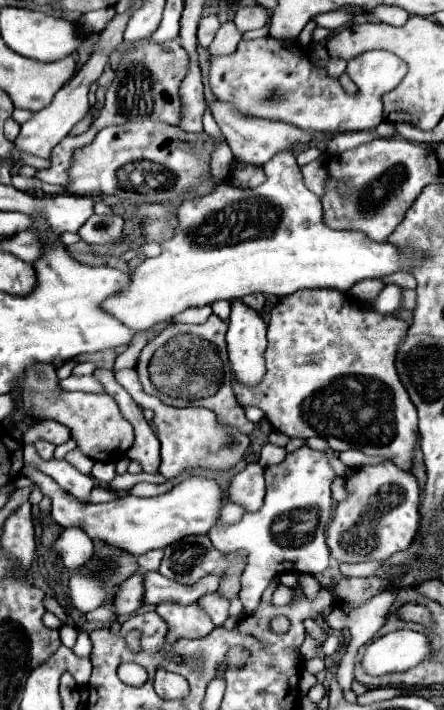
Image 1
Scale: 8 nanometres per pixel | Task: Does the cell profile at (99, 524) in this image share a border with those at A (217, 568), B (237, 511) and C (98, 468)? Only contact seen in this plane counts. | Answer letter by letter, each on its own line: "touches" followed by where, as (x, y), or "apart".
A: touches (184, 537)
B: touches (220, 511)
C: apart

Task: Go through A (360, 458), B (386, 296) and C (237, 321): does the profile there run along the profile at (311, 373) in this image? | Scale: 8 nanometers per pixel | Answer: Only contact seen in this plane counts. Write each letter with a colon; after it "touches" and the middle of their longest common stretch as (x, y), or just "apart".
A: touches (366, 453)
B: touches (374, 310)
C: touches (265, 362)

